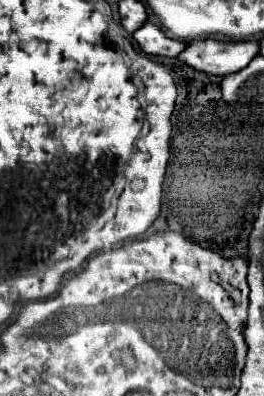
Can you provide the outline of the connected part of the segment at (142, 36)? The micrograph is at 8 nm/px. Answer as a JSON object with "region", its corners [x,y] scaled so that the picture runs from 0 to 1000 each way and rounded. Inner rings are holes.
{"region":[[[549,56],[511,86],[504,86],[511,106],[527,111],[527,121],[549,131],[549,136],[572,136],[572,141],[633,141],[633,146],[663,146],[693,131],[693,121],[708,116],[701,106],[670,106],[670,101],[648,101],[617,86],[610,71],[580,66],[572,56]]]}

